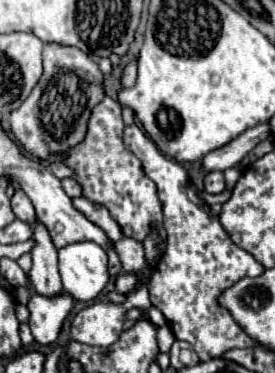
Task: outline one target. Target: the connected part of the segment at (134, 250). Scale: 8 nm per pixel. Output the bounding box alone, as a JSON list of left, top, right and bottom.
[113,237,147,273]

